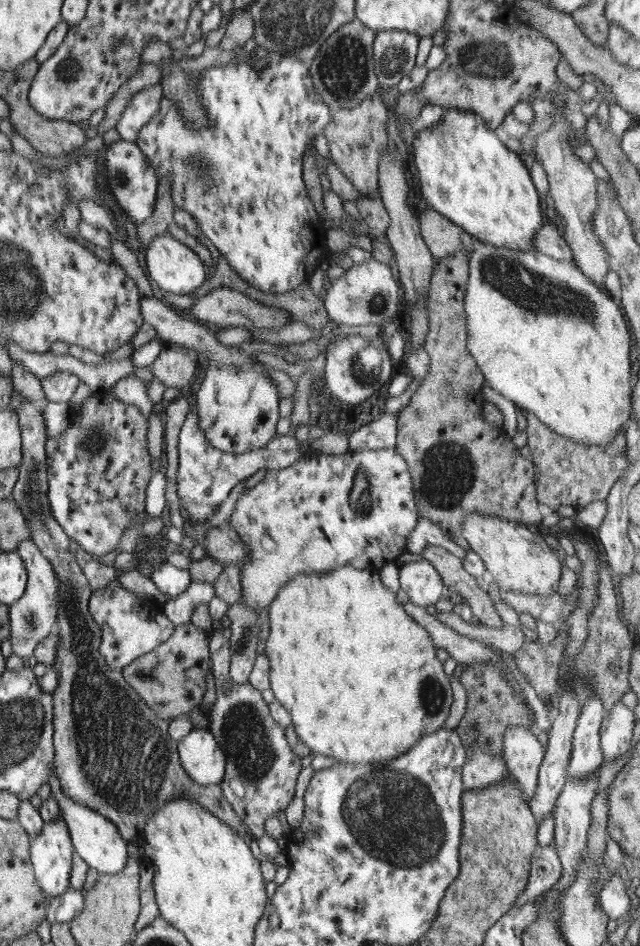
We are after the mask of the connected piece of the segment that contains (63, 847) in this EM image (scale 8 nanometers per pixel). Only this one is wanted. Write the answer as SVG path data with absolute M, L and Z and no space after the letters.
M59 811L59 818L43 823L41 833L32 840L31 848L31 863L34 865L36 880L49 898L65 894L70 889L75 853L75 847L71 843L70 829Z

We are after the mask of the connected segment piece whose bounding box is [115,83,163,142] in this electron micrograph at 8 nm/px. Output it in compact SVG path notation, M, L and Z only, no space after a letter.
M160 83L144 87L132 97L115 126L121 140L136 142L140 129L159 111L162 97Z

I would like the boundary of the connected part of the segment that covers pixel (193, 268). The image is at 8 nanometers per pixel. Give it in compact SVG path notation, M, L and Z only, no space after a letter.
M170 234L152 239L146 249L146 270L148 276L164 291L174 294L191 294L206 281L206 269L203 260L183 241L176 240Z

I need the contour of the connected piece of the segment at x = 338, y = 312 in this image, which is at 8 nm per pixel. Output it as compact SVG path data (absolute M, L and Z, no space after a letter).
M373 256L360 265L354 263L341 278L332 281L331 284L331 288L324 292L324 304L330 320L337 324L348 326L380 324L383 320L401 314L398 309L400 288L396 284L394 272L390 266L378 262Z

